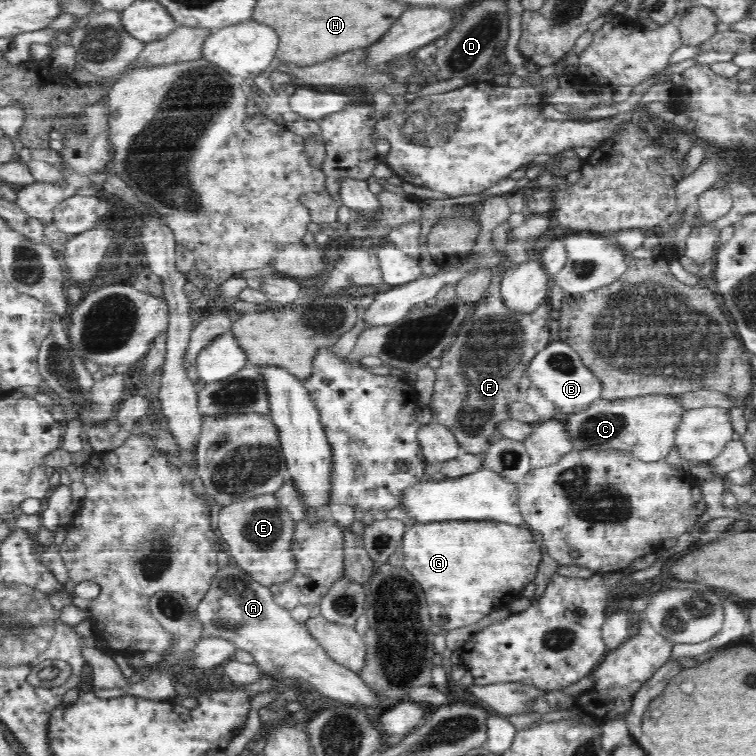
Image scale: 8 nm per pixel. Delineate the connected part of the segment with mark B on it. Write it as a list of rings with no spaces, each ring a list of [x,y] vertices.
[[[563,341],[550,342],[541,352],[534,355],[534,358],[527,366],[526,376],[531,381],[531,386],[536,387],[550,402],[557,406],[558,414],[562,412],[580,412],[601,398],[602,383],[598,376],[594,375],[582,362],[582,359]]]

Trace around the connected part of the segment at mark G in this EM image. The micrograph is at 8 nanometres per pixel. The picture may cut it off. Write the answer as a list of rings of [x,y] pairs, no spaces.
[[[494,521],[418,522],[409,525],[404,532],[403,567],[419,582],[431,621],[441,628],[448,631],[462,628],[482,620],[492,611],[508,608],[516,598],[523,598],[526,584],[534,581],[538,560],[542,560],[543,552],[534,541],[530,528],[492,522]]]

